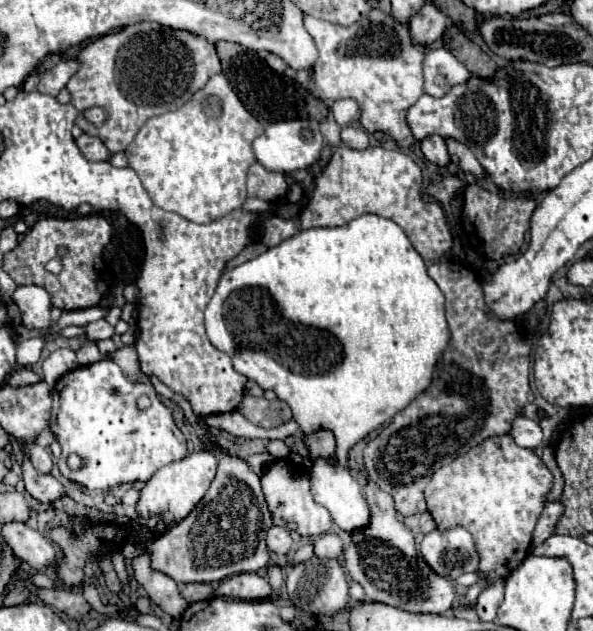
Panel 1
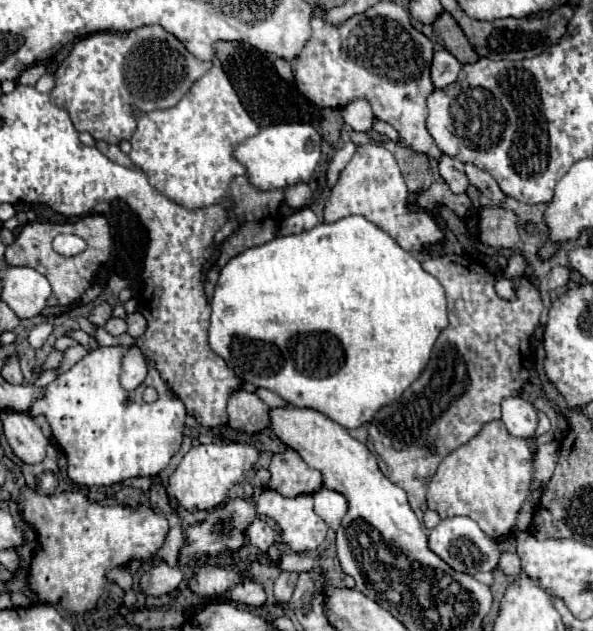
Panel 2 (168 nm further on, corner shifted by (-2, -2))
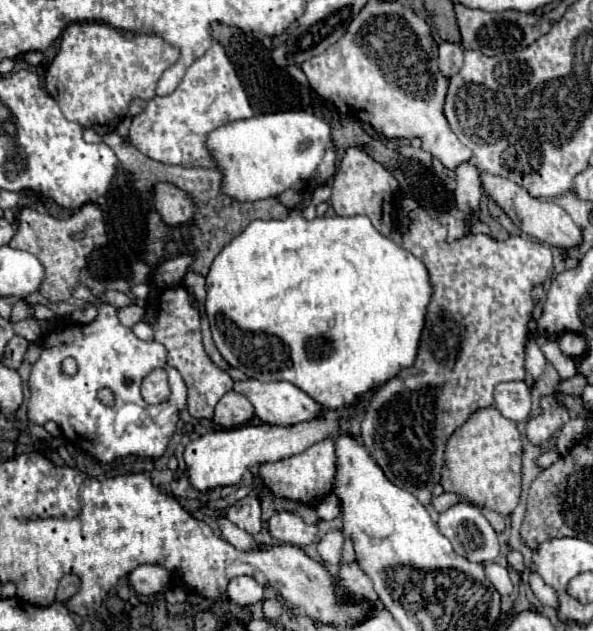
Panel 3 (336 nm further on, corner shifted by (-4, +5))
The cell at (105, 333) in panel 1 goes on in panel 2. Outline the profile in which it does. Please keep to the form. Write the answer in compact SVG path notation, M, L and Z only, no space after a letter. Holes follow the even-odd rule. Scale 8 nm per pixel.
M111 317L107 323L105 323L105 329L111 333L111 335L123 335L127 331L127 323L125 319L119 319L119 317Z

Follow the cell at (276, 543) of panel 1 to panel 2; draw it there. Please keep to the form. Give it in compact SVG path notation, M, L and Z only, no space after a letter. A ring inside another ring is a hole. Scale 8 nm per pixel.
M257 517L251 527L247 527L247 539L251 541L251 545L259 547L261 551L267 551L267 547L275 543L275 531L263 519Z

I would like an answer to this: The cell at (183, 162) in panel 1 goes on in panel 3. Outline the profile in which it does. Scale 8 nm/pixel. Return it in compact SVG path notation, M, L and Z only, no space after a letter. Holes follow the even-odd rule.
M215 42L187 68L173 94L155 96L147 102L147 108L133 118L129 142L141 154L163 164L177 164L183 168L217 168L213 152L205 144L209 132L245 118L253 118L247 94L223 46Z

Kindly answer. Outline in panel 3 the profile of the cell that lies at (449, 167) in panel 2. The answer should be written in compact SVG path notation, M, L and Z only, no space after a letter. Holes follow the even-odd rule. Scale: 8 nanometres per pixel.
M459 164L455 168L457 176L457 188L455 188L455 202L459 210L477 208L481 200L481 182L479 182L479 170L473 164Z

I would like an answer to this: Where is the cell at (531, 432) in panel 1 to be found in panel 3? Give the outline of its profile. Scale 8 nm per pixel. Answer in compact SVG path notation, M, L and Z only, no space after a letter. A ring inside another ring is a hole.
M503 382L495 388L495 406L497 410L513 420L525 422L531 416L531 394L525 382Z

